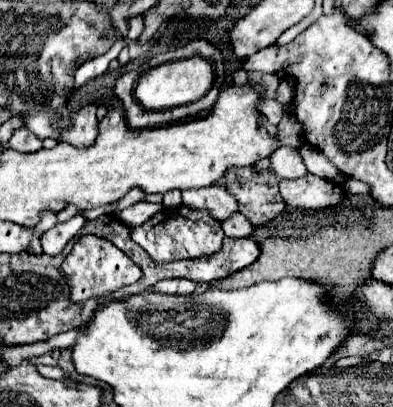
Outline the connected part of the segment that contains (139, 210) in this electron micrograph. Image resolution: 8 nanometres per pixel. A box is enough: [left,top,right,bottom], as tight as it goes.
[118,201,162,227]

